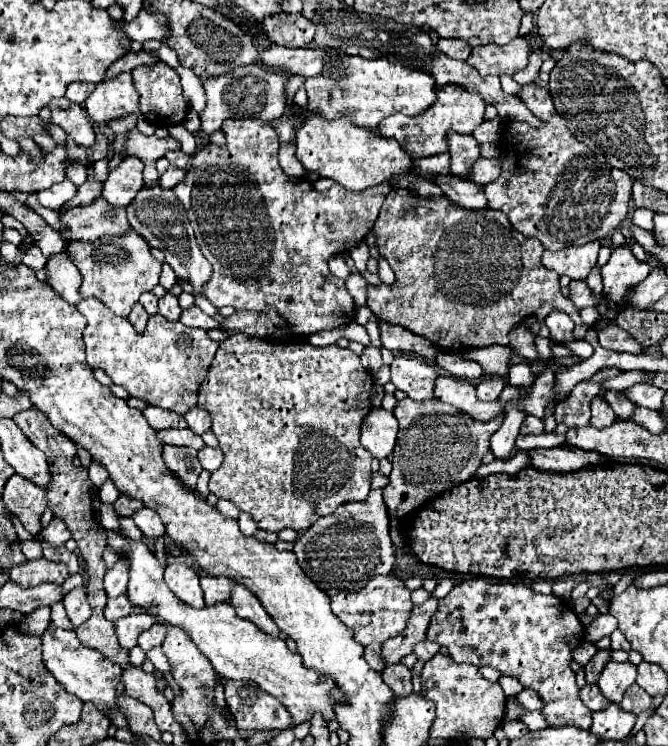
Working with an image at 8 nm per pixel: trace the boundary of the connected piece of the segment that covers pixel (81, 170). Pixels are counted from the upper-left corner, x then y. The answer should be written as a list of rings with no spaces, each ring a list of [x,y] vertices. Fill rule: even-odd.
[[[80,164],[68,166],[68,170],[66,170],[66,178],[68,178],[68,180],[72,180],[76,186],[84,184],[86,176],[88,176],[88,174],[86,174],[86,168],[84,168],[84,166],[80,166]]]

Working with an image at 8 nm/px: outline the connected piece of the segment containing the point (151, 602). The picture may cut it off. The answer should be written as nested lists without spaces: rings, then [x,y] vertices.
[[[106,532],[106,536],[108,536],[108,546],[112,546],[118,554],[124,552],[128,560],[132,560],[130,582],[126,588],[128,600],[134,606],[144,608],[178,628],[184,628],[184,632],[192,636],[198,650],[210,660],[210,664],[214,666],[220,678],[252,680],[264,692],[278,698],[290,714],[312,716],[312,712],[320,712],[326,722],[336,718],[334,704],[348,704],[344,692],[336,686],[336,682],[330,676],[320,676],[320,672],[304,668],[298,652],[290,652],[284,640],[274,638],[266,634],[264,630],[260,630],[256,624],[240,618],[228,602],[216,604],[212,608],[206,606],[202,610],[196,610],[180,602],[174,596],[174,592],[168,588],[168,584],[164,582],[166,566],[158,562],[154,552],[144,542],[134,542],[130,538],[112,536],[110,532]]]

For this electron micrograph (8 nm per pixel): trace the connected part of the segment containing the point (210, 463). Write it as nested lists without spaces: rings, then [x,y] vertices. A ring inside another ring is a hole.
[[[204,446],[204,448],[198,452],[198,460],[200,460],[200,464],[202,464],[204,470],[216,472],[216,470],[222,466],[222,450],[220,450],[220,448]]]

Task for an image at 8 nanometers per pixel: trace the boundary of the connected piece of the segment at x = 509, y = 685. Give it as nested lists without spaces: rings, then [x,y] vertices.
[[[502,676],[500,678],[500,686],[502,686],[506,696],[516,696],[516,694],[520,694],[524,690],[524,686],[516,678],[512,678],[512,676]]]

